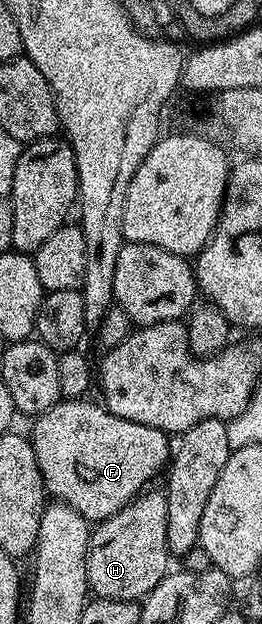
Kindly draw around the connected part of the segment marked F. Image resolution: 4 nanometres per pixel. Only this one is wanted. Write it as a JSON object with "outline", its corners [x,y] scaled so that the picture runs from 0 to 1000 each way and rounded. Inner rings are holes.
{"outline":[[[313,638],[229,641],[202,654],[187,654],[187,660],[145,665],[122,675],[134,678],[111,688],[111,700],[183,793],[214,804],[263,808],[263,814],[294,814],[294,821],[309,821],[336,838],[374,840],[462,821],[588,774],[576,771],[603,760],[611,764],[634,755],[660,726],[660,708],[626,689],[450,670],[416,663],[405,651],[347,643]]]}

